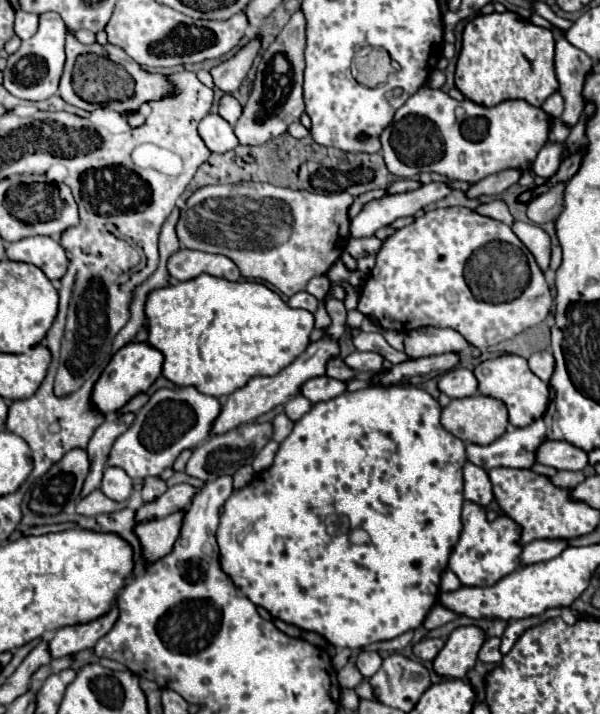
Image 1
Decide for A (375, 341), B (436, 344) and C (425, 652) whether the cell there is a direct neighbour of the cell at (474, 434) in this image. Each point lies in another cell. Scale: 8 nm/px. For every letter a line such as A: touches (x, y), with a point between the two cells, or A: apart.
A: apart
B: apart
C: apart

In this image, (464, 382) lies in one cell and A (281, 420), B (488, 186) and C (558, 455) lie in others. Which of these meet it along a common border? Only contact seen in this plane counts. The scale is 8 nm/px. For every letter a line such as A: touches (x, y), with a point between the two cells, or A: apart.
A: apart
B: apart
C: apart

